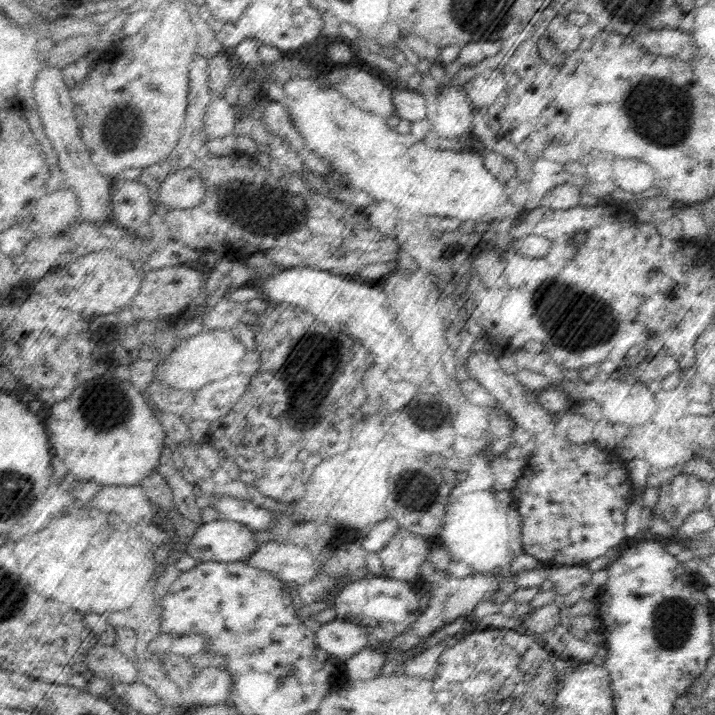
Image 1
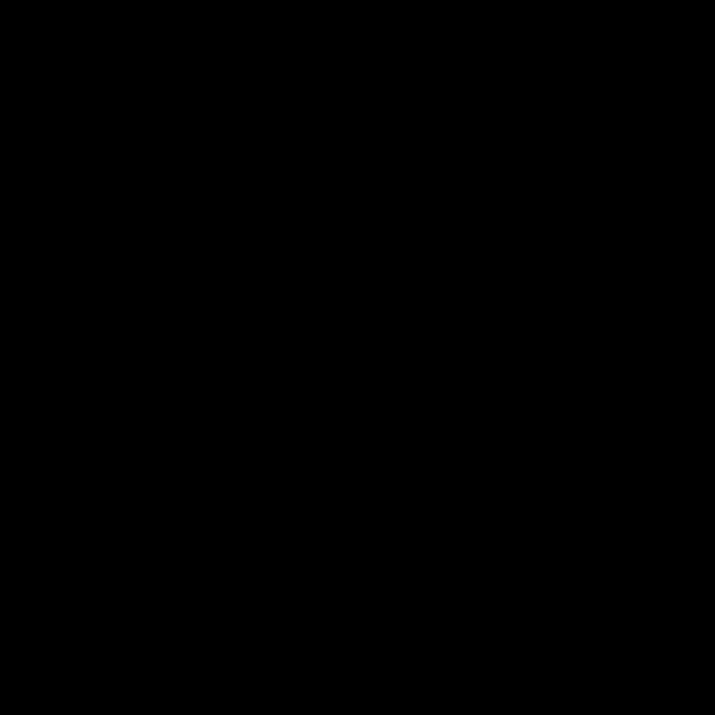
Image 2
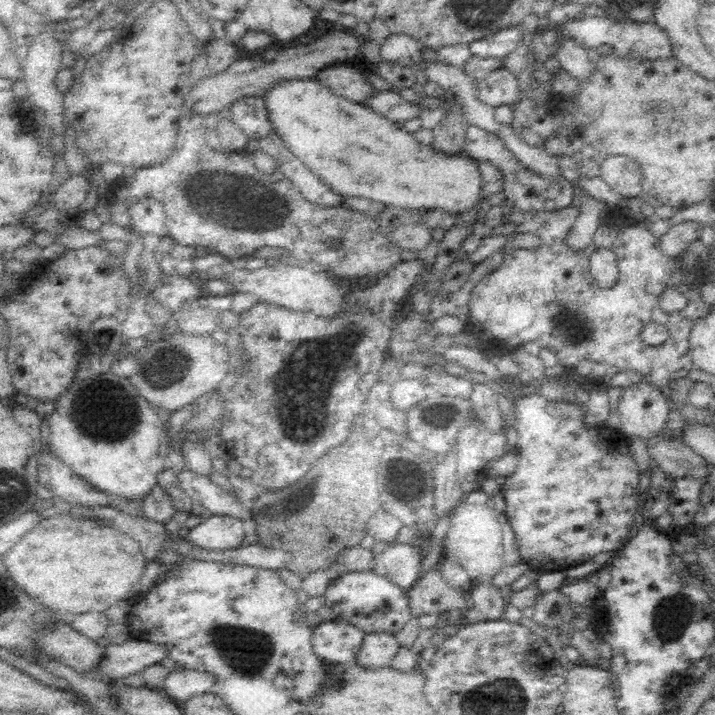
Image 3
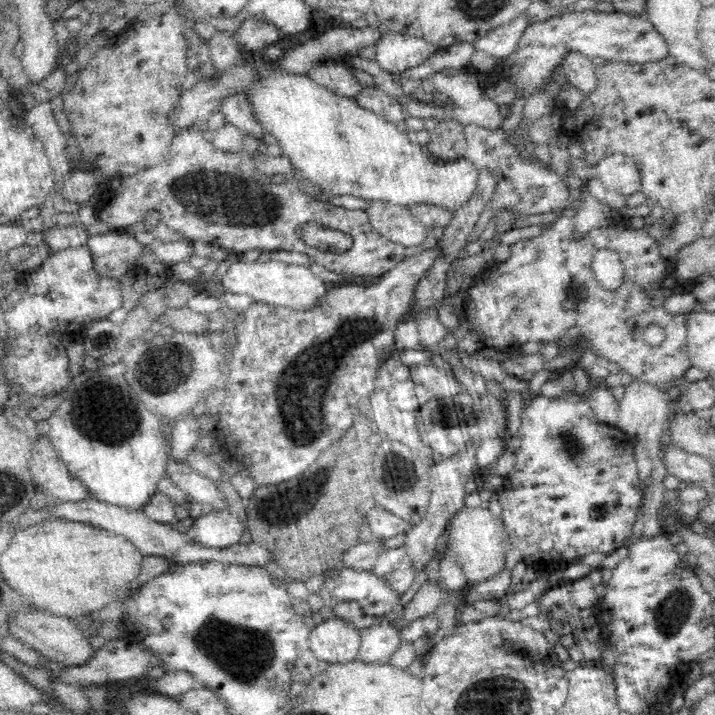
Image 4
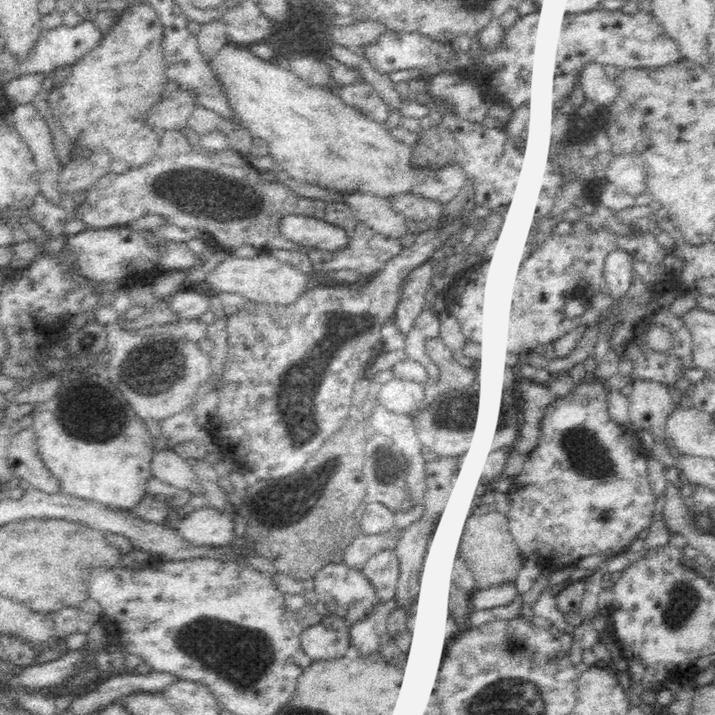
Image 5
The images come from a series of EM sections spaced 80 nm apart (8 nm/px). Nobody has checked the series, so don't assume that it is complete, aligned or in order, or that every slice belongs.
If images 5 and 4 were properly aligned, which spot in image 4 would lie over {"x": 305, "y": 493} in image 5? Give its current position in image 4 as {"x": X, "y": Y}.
{"x": 307, "y": 493}

